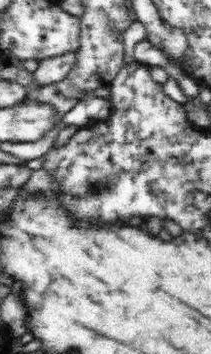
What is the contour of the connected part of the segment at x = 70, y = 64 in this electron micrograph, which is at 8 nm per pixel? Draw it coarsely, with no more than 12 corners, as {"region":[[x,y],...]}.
{"region":[[77,50],[39,61],[37,86],[60,82],[77,67]]}

